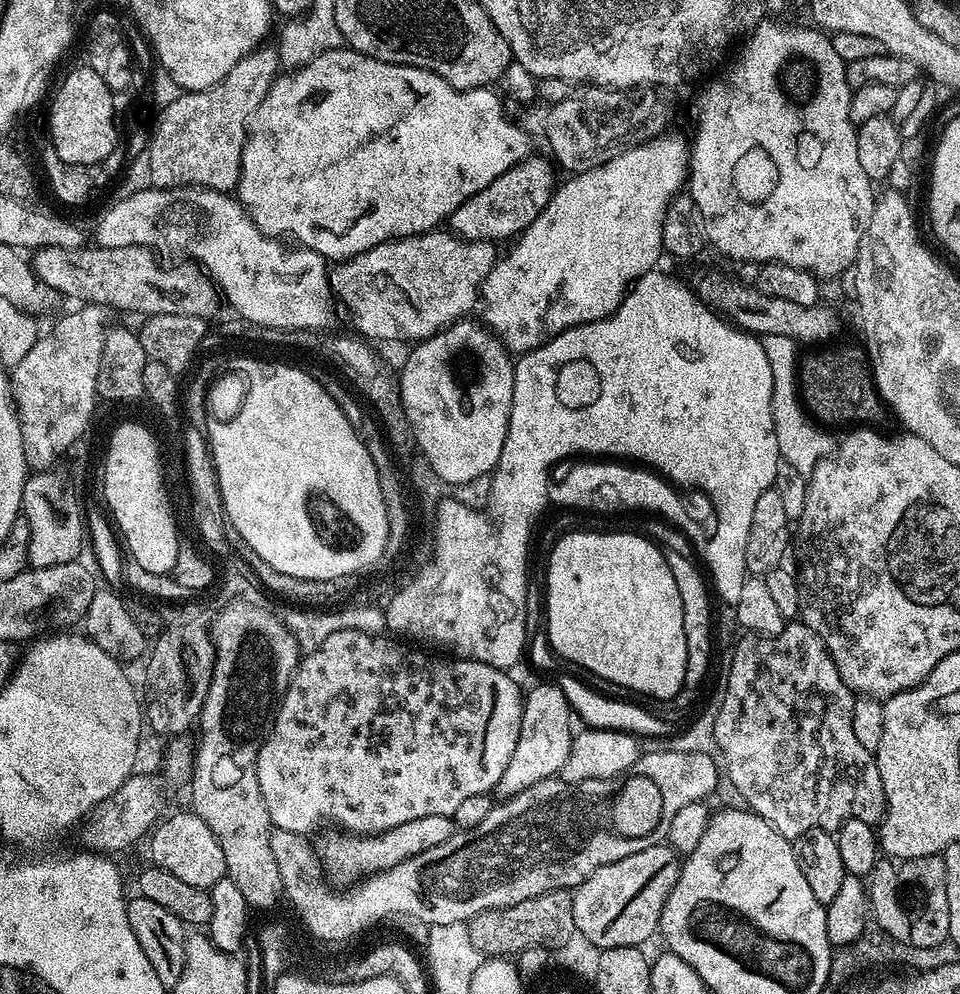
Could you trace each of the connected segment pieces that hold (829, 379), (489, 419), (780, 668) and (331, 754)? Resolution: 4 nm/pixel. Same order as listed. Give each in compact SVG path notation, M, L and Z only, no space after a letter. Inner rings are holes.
M836 346L821 347L813 351L816 352L813 356L799 361L798 391L808 415L824 426L860 426L872 422L882 409L882 401L876 391L867 351L863 347L832 347Z
M472 318L457 320L449 328L443 328L441 332L436 332L429 340L421 340L415 345L416 348L408 356L408 361L404 364L404 369L399 369L400 393L402 402L406 410L406 418L412 427L412 437L416 439L416 448L419 455L424 458L429 466L436 473L438 478L444 480L445 485L468 484L471 480L476 480L479 476L487 477L495 469L498 458L502 454L502 446L506 442L508 433L508 423L510 422L510 410L512 409L512 399L514 398L514 367L513 357L507 348L500 343L499 336L493 334L483 323L475 324Z
M803 622L785 623L782 634L777 636L757 636L755 634L741 635L736 649L732 652L732 665L728 668L728 685L724 688L724 701L716 708L717 720L714 722L714 738L716 739L715 751L720 752L722 772L728 775L730 783L736 787L736 792L741 796L743 803L757 816L761 816L770 826L778 830L787 840L796 841L799 836L806 834L811 828L820 828L824 832L835 833L847 820L861 820L873 826L879 825L884 819L886 801L882 778L876 769L876 758L873 753L862 750L858 737L854 734L852 725L852 702L854 693L847 688L818 634L810 630Z
M358 629L338 630L337 633L330 634L322 642L322 646L313 653L305 655L297 664L286 694L279 708L276 709L276 720L267 738L264 739L256 759L256 773L262 802L266 802L266 810L276 828L308 834L311 833L312 820L320 820L325 816L328 820L337 820L340 823L337 825L341 829L353 834L375 834L390 830L394 826L402 826L402 822L414 822L414 818L455 817L456 811L467 800L490 791L503 778L508 764L510 768L518 746L518 734L522 726L524 709L522 688L520 692L519 686L508 677L511 675L503 668L495 668L477 660L463 658L435 660L434 657L419 652L419 650L424 651L419 647L409 646L407 643L399 644L399 642L404 643L388 634L372 635Z

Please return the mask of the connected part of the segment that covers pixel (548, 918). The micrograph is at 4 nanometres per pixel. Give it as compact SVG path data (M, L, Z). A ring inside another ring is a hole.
M559 888L526 902L505 908L487 908L467 921L468 934L480 954L488 958L512 958L528 948L560 948L577 935L572 892Z

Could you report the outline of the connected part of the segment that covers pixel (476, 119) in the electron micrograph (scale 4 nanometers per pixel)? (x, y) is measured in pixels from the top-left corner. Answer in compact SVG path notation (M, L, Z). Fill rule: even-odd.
M347 46L318 54L318 58L309 60L303 68L277 75L266 98L258 106L258 110L252 113L248 138L244 141L238 199L248 209L252 221L265 236L279 238L284 242L297 240L295 243L299 247L309 248L328 262L343 262L354 256L361 256L366 250L384 243L385 240L431 232L437 226L443 225L440 223L443 220L445 223L452 212L458 210L458 206L462 206L462 202L478 194L478 190L490 186L494 178L506 174L506 170L510 170L518 162L527 160L530 155L527 134L504 117L504 108L500 105L501 97L496 97L492 91L491 87L455 88L450 86L450 82L425 68L416 68L412 64L382 62Z

